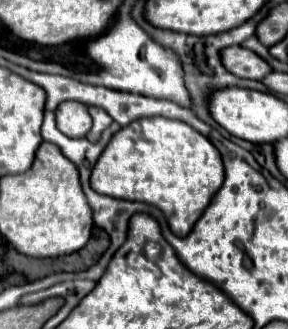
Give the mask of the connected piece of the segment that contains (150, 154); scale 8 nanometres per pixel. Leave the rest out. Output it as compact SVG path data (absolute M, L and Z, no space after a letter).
M144 117L122 127L110 139L90 175L92 189L102 195L142 201L162 209L178 237L192 231L222 181L222 155L210 139L186 123L166 117Z

